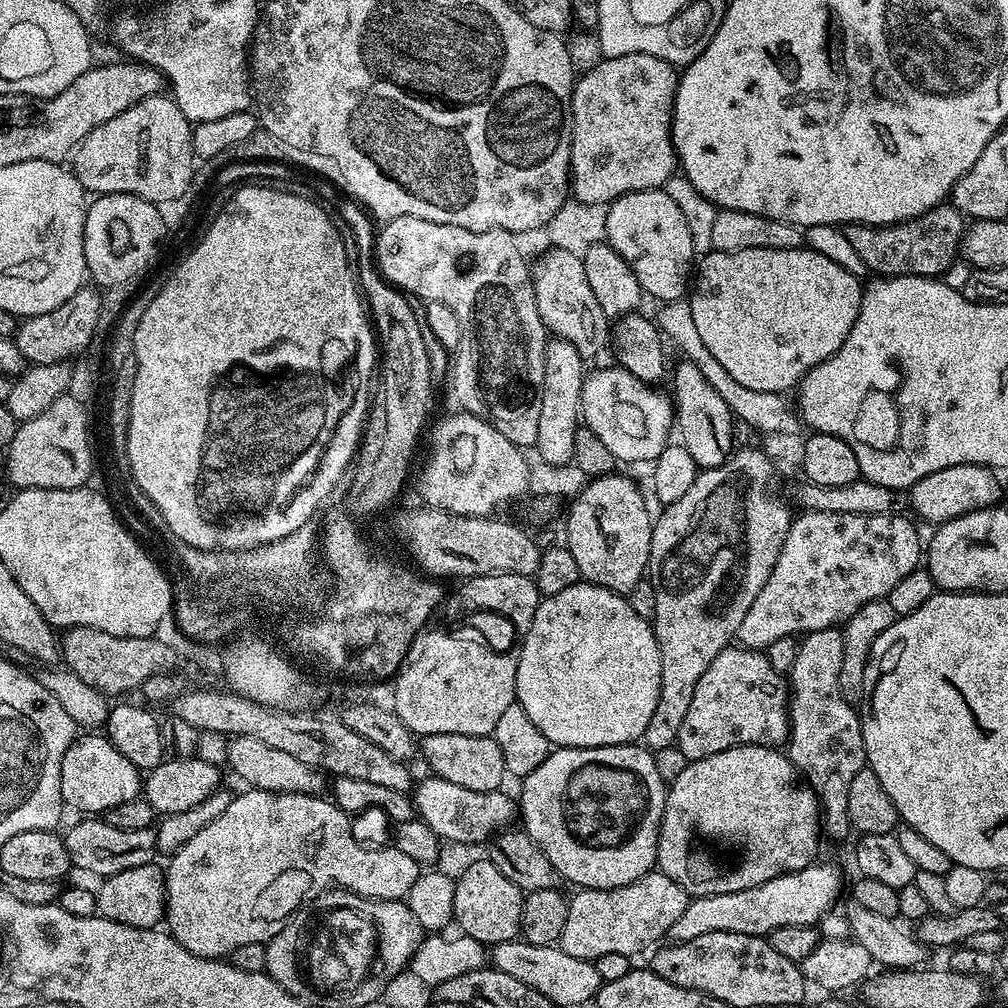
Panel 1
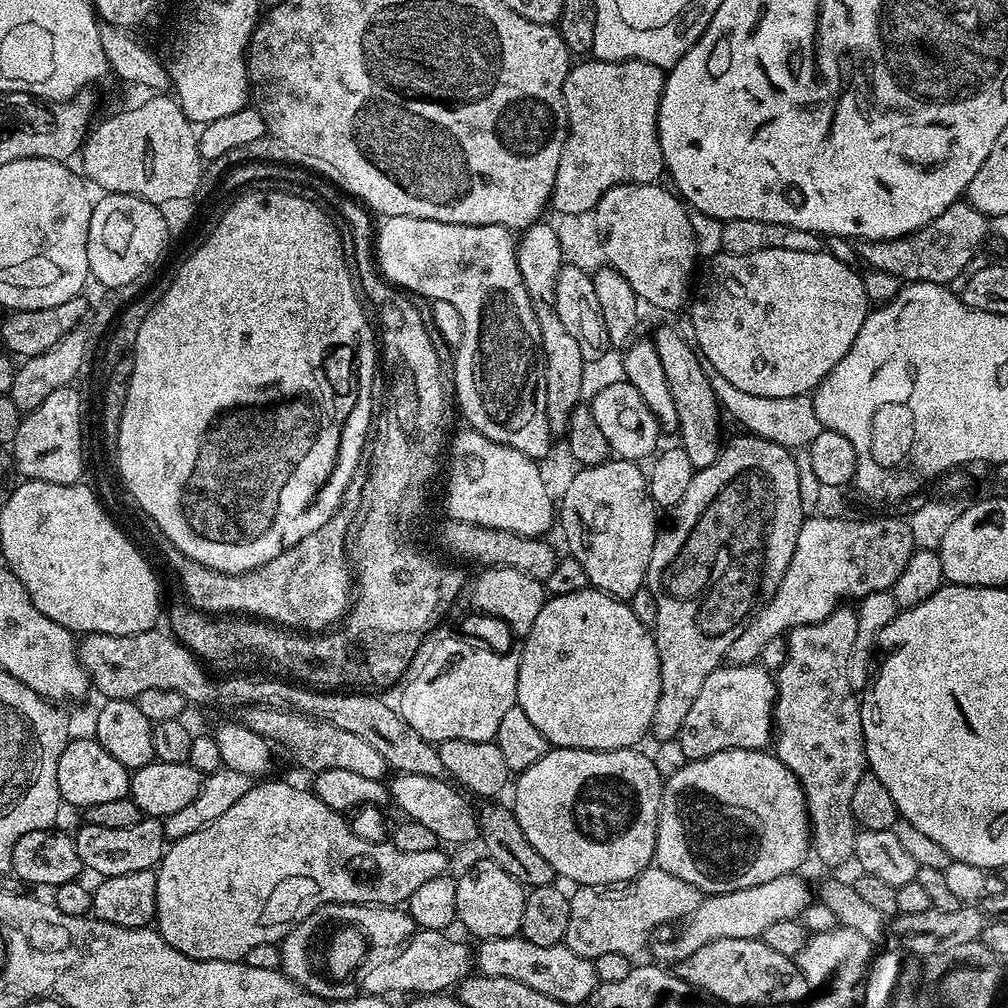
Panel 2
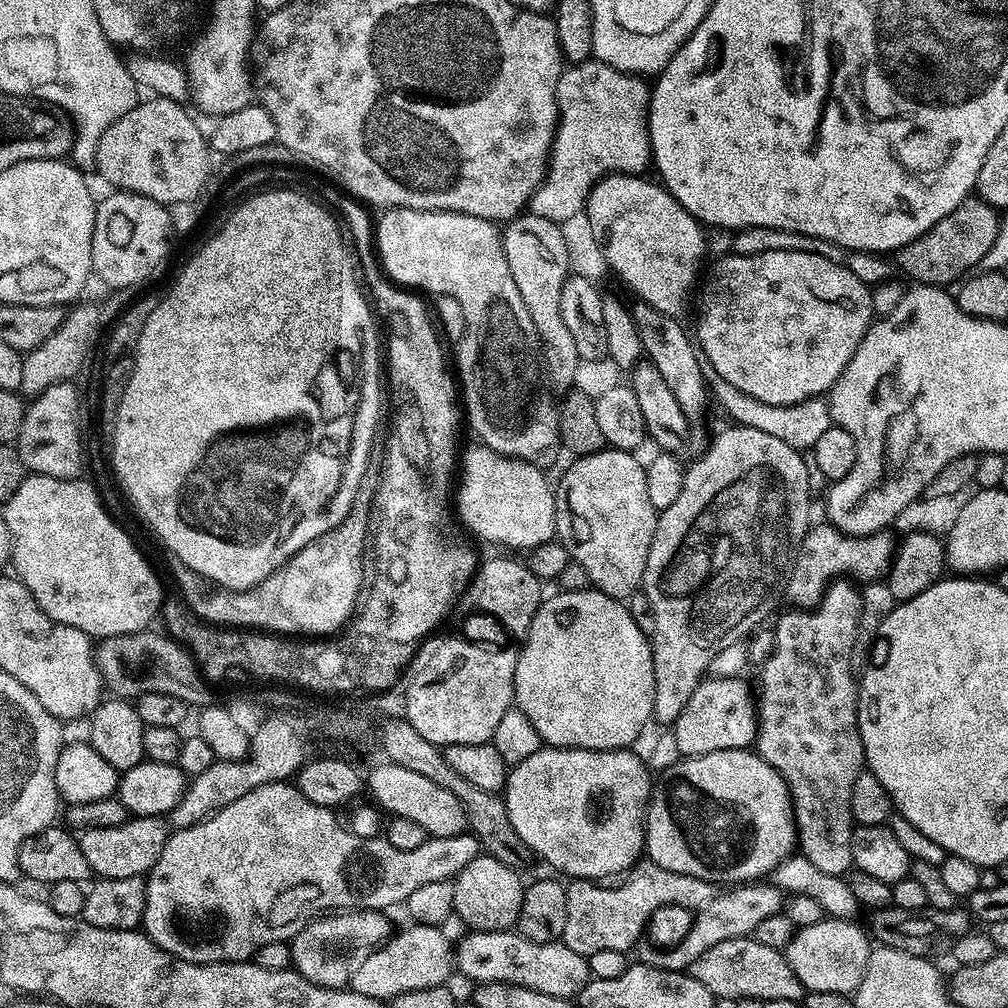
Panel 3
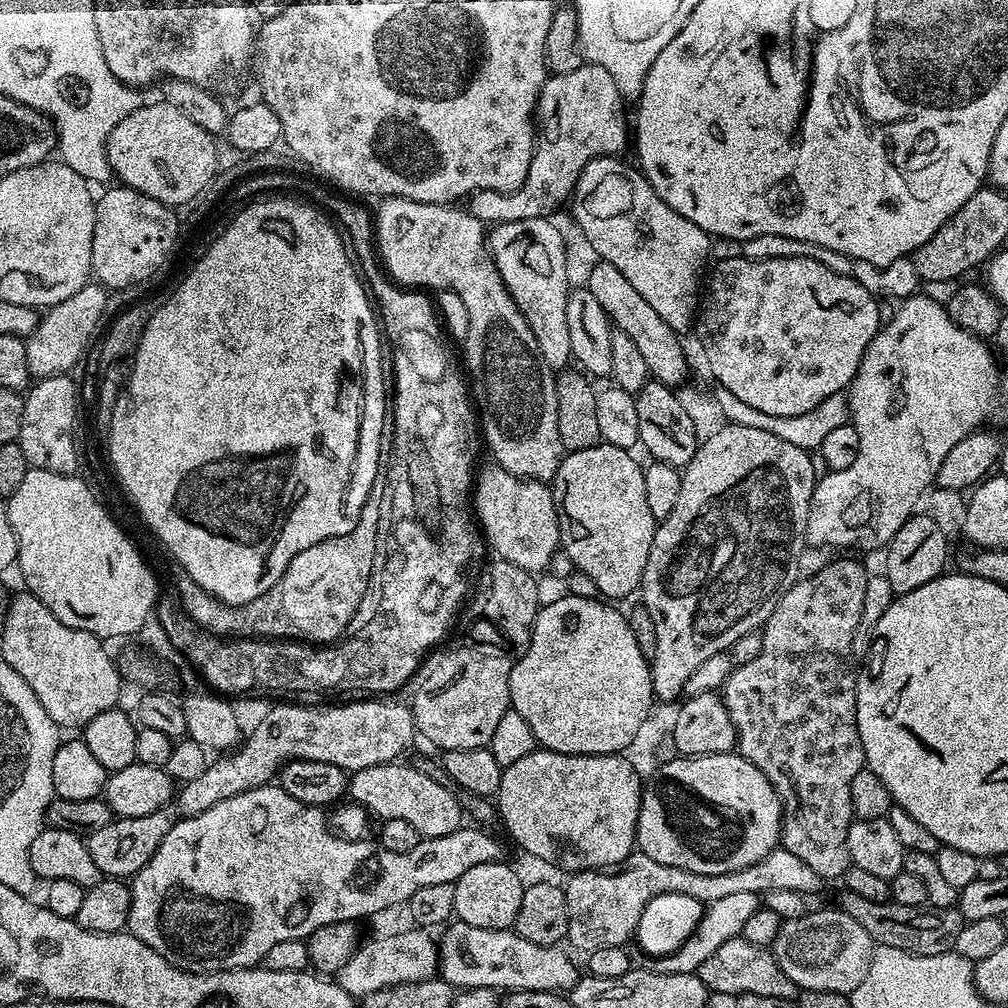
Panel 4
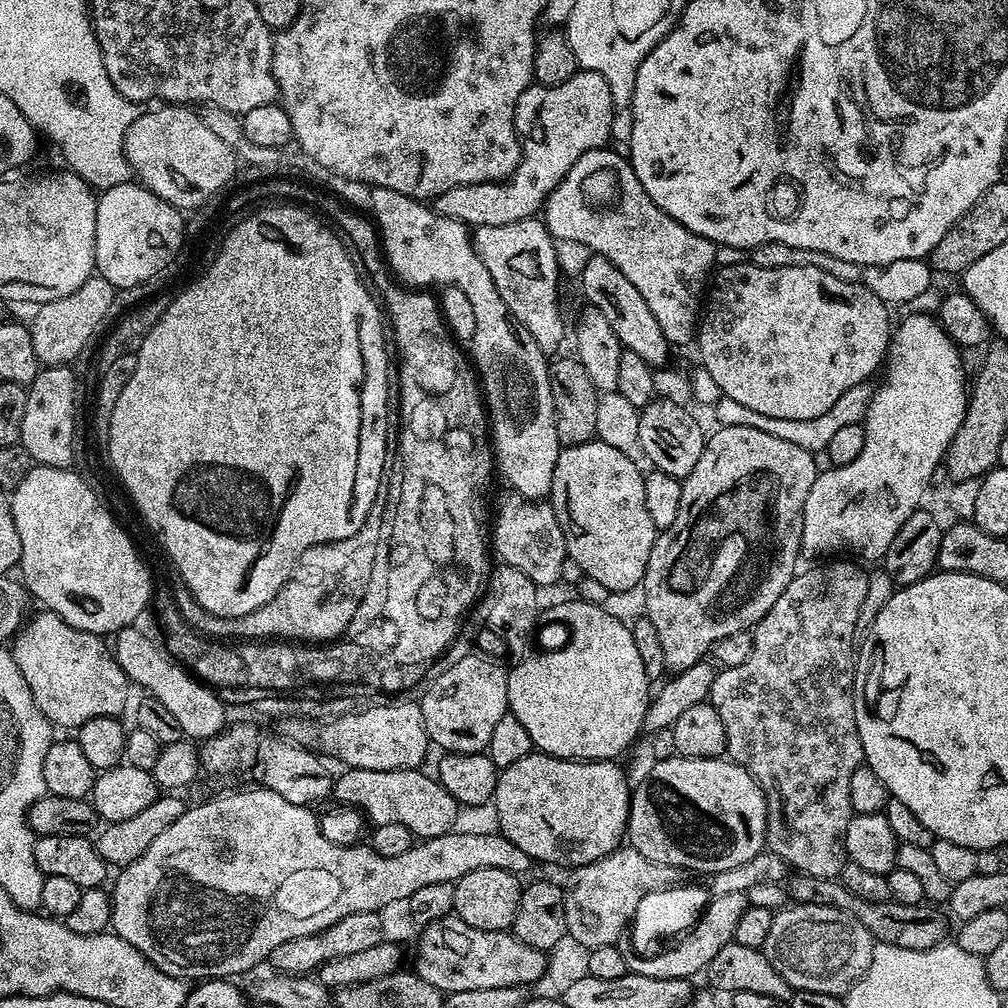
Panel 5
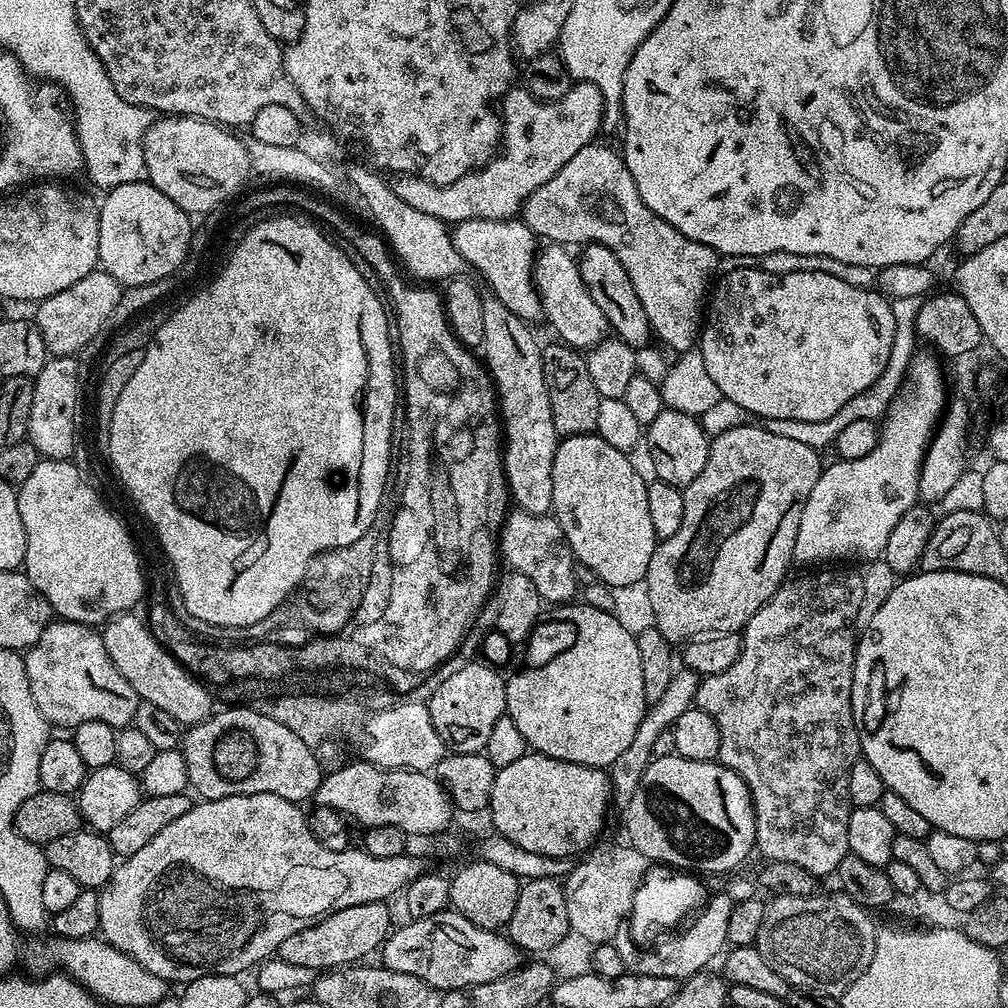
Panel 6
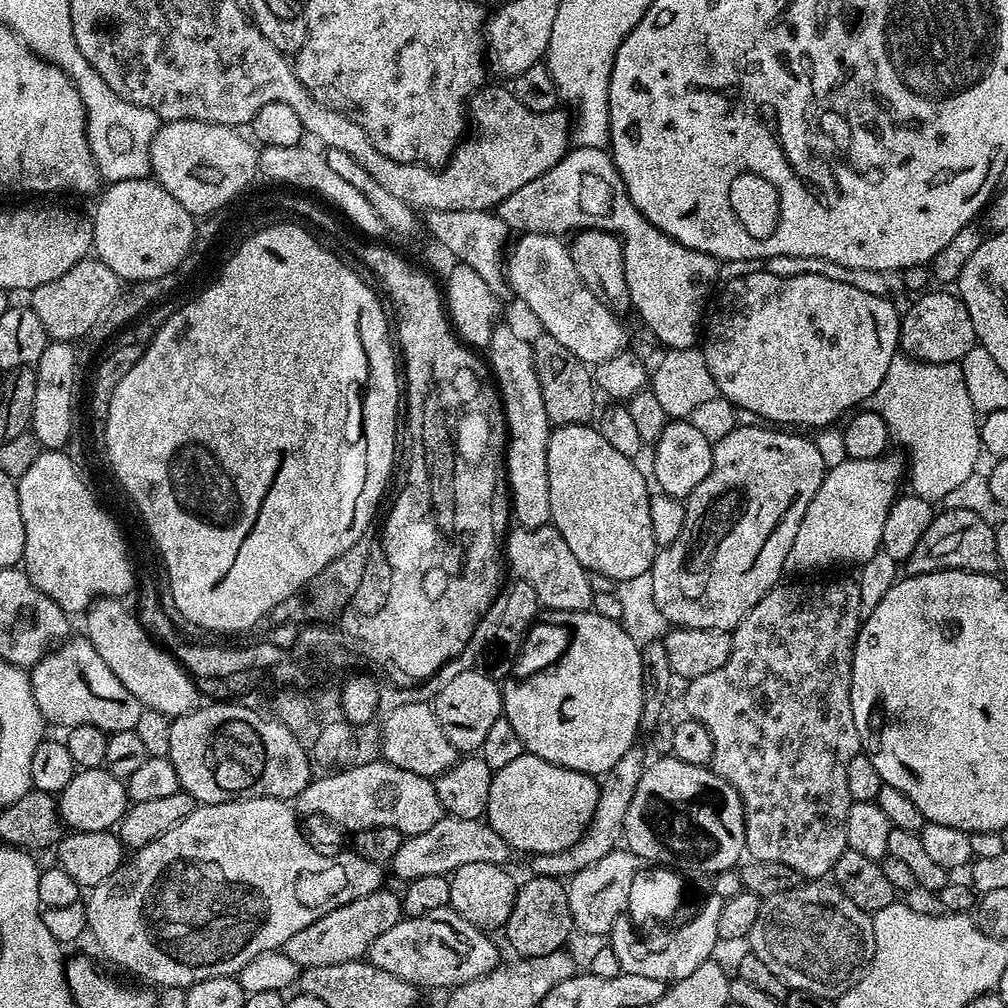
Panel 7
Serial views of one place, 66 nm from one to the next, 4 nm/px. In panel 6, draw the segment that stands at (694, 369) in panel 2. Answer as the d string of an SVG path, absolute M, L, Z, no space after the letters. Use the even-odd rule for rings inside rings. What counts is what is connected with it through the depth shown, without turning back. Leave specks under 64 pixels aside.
M601 244L583 245L584 252L578 256L578 263L582 281L594 298L594 303L605 315L609 329L614 333L615 339L626 342L635 349L643 348L653 339L650 318L646 318L646 310L642 310L642 301L634 291L634 282L630 282L630 274L618 262L614 250L610 250ZM616 331L616 332L615 332Z

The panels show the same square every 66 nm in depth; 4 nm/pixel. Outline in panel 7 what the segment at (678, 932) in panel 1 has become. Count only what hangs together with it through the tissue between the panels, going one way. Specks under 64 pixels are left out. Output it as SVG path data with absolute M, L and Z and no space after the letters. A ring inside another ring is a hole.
M708 894L704 905L673 932L664 932L661 936L636 936L637 925L627 915L616 919L612 931L606 940L612 946L615 957L621 963L621 971L639 974L645 978L658 978L665 982L687 978L702 962L713 959L716 944L718 945L718 918L722 914L724 899L715 894Z

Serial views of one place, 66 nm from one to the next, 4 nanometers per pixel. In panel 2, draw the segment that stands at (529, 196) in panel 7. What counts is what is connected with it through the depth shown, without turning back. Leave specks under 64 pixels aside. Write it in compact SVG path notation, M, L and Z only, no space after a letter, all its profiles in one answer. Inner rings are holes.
M615 184L600 195L594 217L607 267L618 270L630 282L637 301L664 312L676 312L690 300L688 283L698 261L696 234L683 199L671 187L662 185Z

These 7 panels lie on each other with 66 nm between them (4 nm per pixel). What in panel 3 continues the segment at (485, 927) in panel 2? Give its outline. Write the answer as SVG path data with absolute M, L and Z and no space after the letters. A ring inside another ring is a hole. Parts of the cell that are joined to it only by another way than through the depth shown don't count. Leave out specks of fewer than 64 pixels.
M482 854L463 868L452 880L454 886L455 919L465 924L465 929L474 932L506 932L515 929L518 914L522 910L522 898L526 887L520 881L521 873L515 868L498 862L487 854Z

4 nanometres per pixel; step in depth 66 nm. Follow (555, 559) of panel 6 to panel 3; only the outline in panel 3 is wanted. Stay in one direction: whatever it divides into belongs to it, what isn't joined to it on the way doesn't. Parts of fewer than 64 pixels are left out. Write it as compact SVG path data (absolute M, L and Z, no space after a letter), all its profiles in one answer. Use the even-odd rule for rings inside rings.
M476 442L465 452L463 449L458 460L458 487L454 492L454 512L459 523L477 541L501 544L504 550L535 550L552 542L556 534L556 493L540 472L543 471L537 465L503 456L483 442Z

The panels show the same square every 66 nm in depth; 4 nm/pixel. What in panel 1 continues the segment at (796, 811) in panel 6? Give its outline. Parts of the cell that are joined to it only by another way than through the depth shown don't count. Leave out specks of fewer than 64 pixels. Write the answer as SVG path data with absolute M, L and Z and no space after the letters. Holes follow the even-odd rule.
M836 626L810 632L799 646L790 673L786 755L820 801L823 831L840 840L850 832L846 810L850 782L858 770L866 767L860 713L853 701L844 697L840 685L844 634Z

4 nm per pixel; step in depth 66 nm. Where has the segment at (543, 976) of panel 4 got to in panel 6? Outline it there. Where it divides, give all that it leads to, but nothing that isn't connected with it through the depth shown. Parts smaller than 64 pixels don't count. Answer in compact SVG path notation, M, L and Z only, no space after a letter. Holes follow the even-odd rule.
M455 910L430 914L430 918L409 919L407 923L388 933L388 938L382 945L383 967L398 970L402 974L414 974L414 978L422 978L422 982L426 982L433 990L445 993L452 992L455 988L469 988L482 982L494 982L494 978L502 978L515 968L521 967L522 953L507 935L474 926L474 922L470 922L465 916L459 916Z

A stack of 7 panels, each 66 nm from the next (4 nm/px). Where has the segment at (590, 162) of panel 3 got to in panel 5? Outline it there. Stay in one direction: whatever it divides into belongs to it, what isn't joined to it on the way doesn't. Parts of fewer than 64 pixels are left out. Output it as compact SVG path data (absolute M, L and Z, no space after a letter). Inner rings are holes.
M578 70L573 76L566 78L566 82L562 82L558 86L550 86L549 88L533 86L527 88L516 103L516 133L520 136L520 161L518 162L518 166L512 171L511 177L503 182L471 184L470 186L458 186L454 190L446 190L446 194L435 197L434 207L436 211L441 212L446 218L461 220L461 222L471 226L473 229L478 229L482 226L506 226L510 222L533 219L543 209L545 202L547 202L553 190L558 186L558 182L562 182L562 178L566 178L570 166L574 166L574 162L578 162L578 158L582 158L582 154L586 154L595 148L605 147L609 143L608 135L612 132L612 112L614 113L614 105L612 103L612 95L610 94L610 86L606 86L606 78L597 72Z

